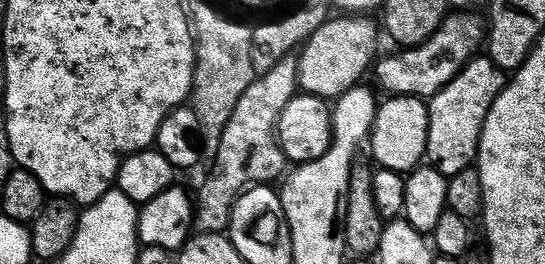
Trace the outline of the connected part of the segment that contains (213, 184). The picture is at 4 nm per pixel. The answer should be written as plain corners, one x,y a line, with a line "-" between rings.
287,57
264,75
255,76
246,93
238,97
238,105
234,105
234,113
230,113
226,129
222,129
216,154
211,156
212,168
200,187
200,199
198,195
194,203
194,223
201,232
227,232
232,203
241,191
247,187
271,184
276,181
272,179
279,180
285,174
286,160
276,140
276,122
282,113
282,105
286,105
297,91
296,59

